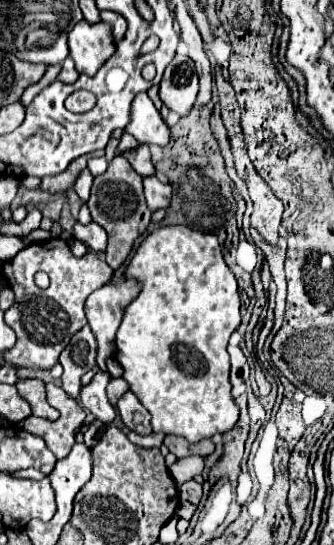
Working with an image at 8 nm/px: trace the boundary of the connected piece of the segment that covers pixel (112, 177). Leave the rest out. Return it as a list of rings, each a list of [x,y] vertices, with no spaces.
[[[115,156],[109,162],[107,172],[101,176],[95,176],[87,206],[91,210],[93,222],[103,226],[109,236],[109,246],[105,250],[105,262],[113,270],[117,270],[127,260],[127,256],[133,250],[135,240],[147,230],[149,220],[151,220],[151,212],[143,196],[143,178],[131,168],[131,164],[123,156]]]

